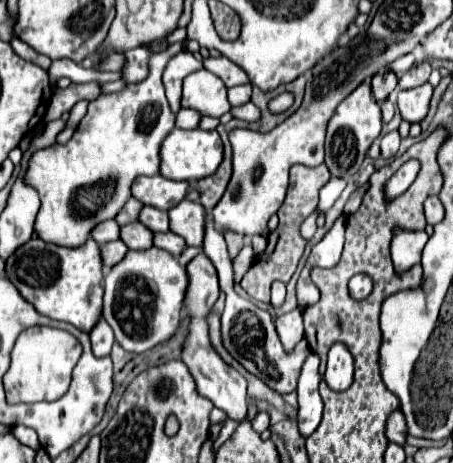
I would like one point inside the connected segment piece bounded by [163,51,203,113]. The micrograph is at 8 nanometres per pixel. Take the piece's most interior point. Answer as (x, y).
(184, 63)

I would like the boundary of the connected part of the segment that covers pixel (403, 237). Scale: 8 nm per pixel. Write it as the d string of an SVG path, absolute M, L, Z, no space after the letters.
M395 229L391 241L391 257L397 273L409 271L413 265L421 263L421 253L429 235L425 231L401 231Z

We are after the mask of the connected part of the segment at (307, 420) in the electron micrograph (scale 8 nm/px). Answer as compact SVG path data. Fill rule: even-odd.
M314 352L307 357L307 361L303 363L301 369L301 377L299 377L299 387L297 387L297 395L299 395L299 431L301 435L309 437L323 415L323 401L319 395L319 365L320 357Z

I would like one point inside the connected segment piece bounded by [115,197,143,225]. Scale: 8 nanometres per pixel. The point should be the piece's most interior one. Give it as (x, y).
(129, 213)

